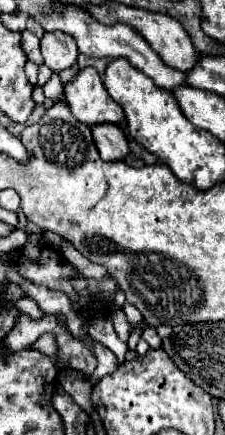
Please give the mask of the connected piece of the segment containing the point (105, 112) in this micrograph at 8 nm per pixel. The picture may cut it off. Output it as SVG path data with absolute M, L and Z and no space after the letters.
M85 68L71 82L67 82L65 96L73 116L87 126L125 122L123 108L105 92L95 68Z

